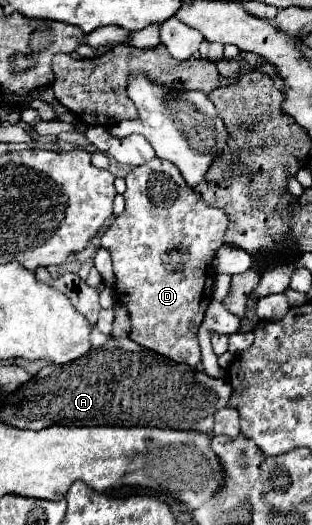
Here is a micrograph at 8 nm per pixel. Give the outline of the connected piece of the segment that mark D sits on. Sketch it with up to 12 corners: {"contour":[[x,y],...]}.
{"contour":[[161,158],[107,226],[131,340],[201,360],[227,214]]}

